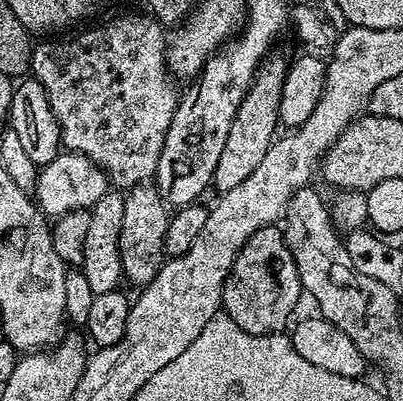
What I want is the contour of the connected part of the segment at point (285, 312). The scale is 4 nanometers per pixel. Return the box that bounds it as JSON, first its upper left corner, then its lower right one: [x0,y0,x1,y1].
[223,226,302,336]

